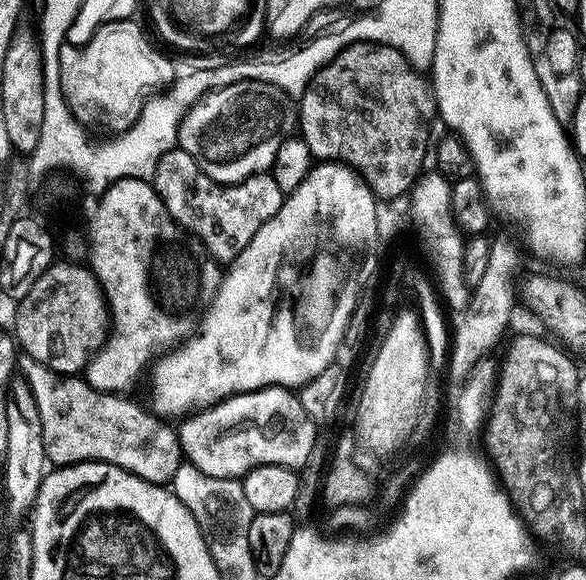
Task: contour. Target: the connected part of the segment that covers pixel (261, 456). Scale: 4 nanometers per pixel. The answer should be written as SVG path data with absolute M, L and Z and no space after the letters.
M279 386L243 392L211 404L209 408L193 412L179 421L178 431L183 459L198 466L204 474L210 474L210 478L227 480L240 480L260 466L280 466L299 470L310 458L313 448L318 445L318 425L306 414L299 395L293 389Z

